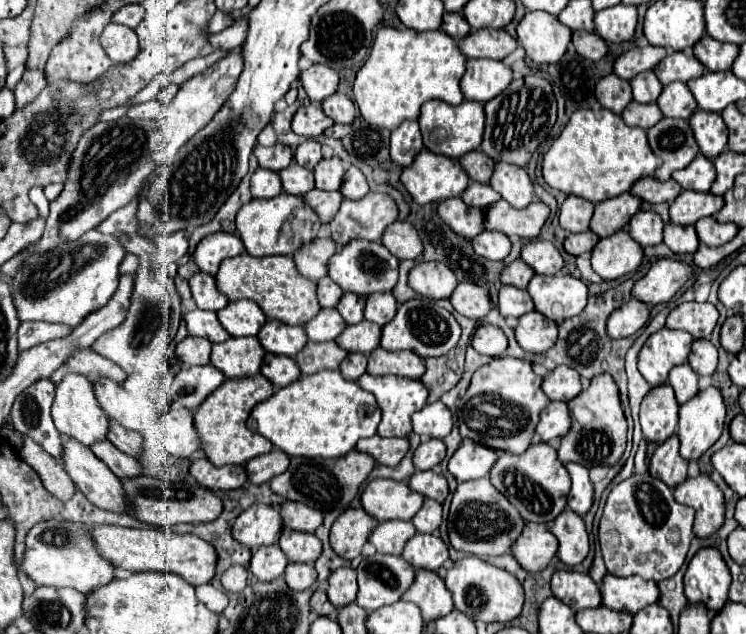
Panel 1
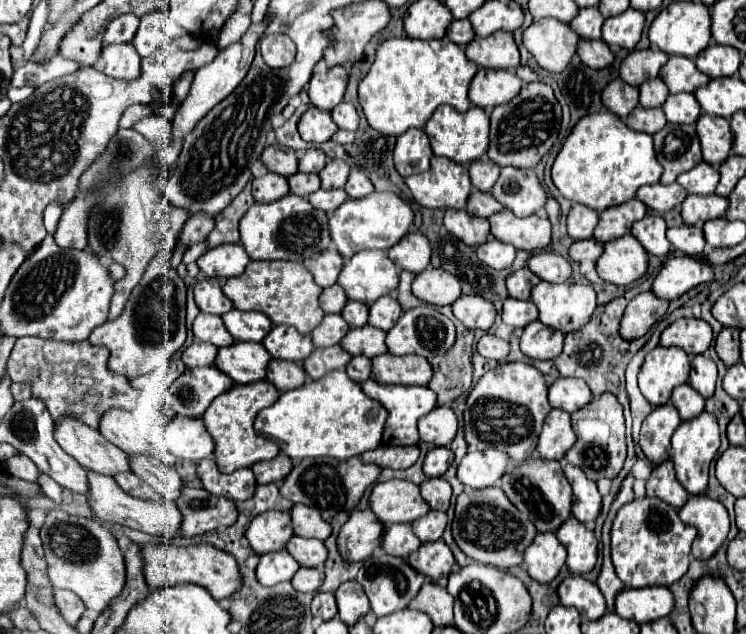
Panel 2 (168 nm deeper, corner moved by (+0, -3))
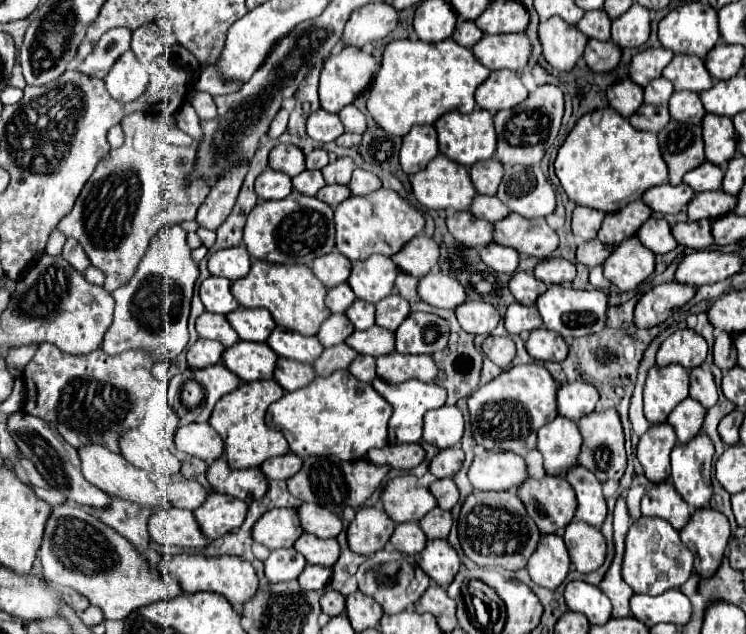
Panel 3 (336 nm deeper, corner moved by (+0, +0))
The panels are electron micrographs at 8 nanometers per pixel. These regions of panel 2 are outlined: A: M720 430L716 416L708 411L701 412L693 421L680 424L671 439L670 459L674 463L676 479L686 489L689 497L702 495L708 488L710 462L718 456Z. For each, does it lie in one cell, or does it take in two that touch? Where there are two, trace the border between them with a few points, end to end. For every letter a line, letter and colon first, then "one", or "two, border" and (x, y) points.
A: one

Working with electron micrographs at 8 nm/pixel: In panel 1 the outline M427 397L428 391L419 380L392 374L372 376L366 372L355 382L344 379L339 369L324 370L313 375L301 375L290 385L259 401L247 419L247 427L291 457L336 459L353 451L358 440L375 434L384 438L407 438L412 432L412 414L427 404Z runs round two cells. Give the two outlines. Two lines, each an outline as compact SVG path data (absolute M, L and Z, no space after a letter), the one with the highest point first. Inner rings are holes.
M339 369L318 371L313 375L301 375L290 385L275 390L273 395L259 401L247 419L247 427L253 433L262 435L272 445L291 457L336 459L356 448L360 439L377 434L381 421L381 409L376 397L360 388L358 382L342 377Z
M365 373L357 379L361 389L372 393L381 409L381 421L378 424L377 435L384 438L407 438L412 432L412 414L427 404L428 391L422 382L392 374L372 376Z

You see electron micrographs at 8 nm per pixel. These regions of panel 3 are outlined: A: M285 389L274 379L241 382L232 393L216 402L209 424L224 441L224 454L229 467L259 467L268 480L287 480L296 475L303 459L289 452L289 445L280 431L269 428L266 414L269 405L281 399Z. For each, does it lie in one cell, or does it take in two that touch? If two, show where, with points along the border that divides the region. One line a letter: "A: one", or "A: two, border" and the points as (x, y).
A: two, border (288, 452), (271, 456), (259, 466)

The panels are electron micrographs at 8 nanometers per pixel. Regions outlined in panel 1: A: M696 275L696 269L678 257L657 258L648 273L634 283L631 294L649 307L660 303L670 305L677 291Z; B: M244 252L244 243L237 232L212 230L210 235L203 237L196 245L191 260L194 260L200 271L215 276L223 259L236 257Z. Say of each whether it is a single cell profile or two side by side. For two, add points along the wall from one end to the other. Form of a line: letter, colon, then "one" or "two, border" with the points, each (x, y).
A: one
B: one

